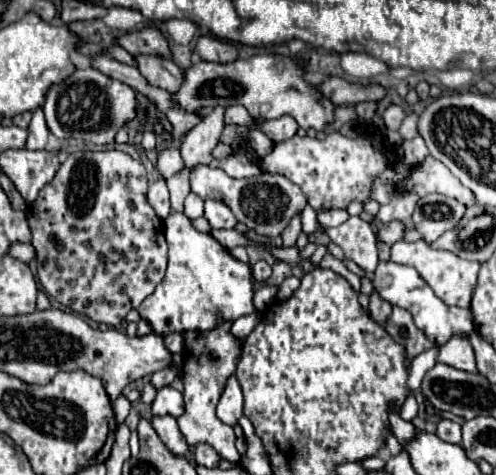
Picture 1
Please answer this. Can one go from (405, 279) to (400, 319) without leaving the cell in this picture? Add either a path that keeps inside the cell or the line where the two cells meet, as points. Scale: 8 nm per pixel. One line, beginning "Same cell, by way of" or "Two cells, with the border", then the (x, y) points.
Two cells, with the border (393, 306), (409, 311), (416, 325), (429, 338), (433, 338), (437, 342), (438, 347)

